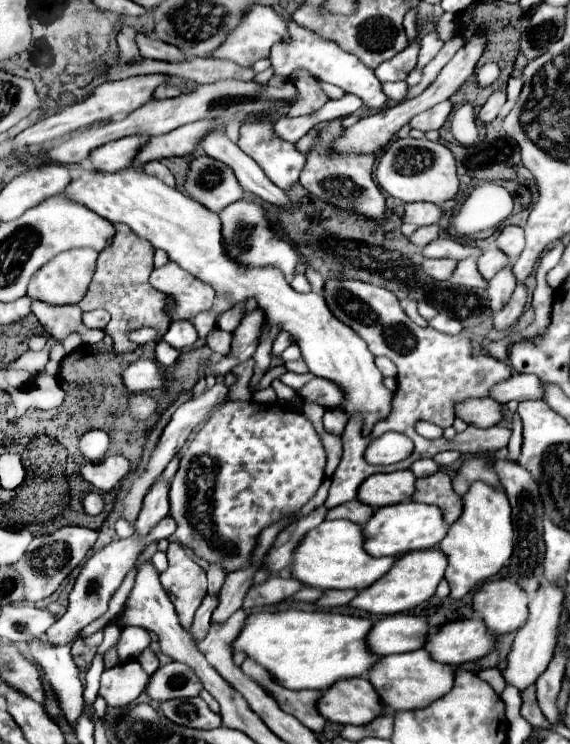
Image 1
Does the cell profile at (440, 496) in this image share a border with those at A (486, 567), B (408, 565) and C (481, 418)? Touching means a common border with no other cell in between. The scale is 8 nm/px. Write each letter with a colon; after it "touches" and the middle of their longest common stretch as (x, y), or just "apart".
A: touches (461, 512)
B: apart
C: apart

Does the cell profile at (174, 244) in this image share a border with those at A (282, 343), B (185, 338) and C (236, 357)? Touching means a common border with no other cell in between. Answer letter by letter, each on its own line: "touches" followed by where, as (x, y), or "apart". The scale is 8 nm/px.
A: touches (289, 333)
B: touches (195, 328)
C: touches (264, 314)

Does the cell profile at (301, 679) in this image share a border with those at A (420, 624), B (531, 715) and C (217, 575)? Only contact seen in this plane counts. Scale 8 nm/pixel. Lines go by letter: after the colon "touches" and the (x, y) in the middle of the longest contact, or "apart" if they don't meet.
A: touches (369, 646)
B: apart
C: apart

